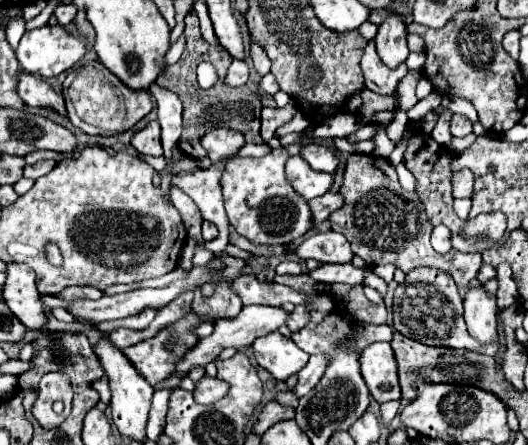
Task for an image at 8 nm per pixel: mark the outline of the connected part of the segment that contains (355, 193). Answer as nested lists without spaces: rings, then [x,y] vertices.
[[[352,154],[346,162],[344,184],[340,188],[344,196],[344,208],[330,214],[330,224],[334,232],[346,236],[352,244],[352,252],[366,260],[368,266],[378,264],[394,264],[402,272],[410,272],[418,266],[434,266],[448,272],[458,288],[470,286],[476,278],[478,268],[482,264],[482,256],[478,252],[458,252],[450,250],[448,254],[438,254],[430,246],[430,220],[424,212],[424,206],[416,192],[408,192],[400,186],[394,166],[378,156]]]

